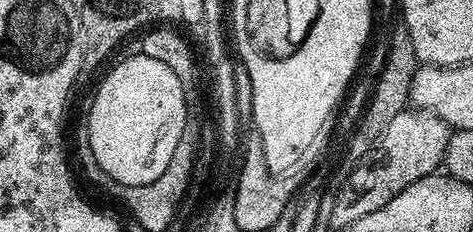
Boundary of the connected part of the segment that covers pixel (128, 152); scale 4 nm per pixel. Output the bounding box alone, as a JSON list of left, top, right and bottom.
[84,53,186,182]

